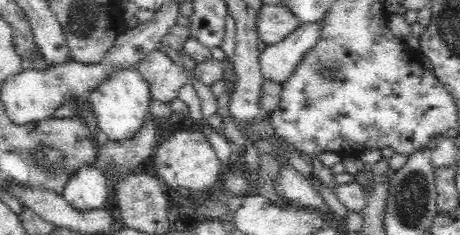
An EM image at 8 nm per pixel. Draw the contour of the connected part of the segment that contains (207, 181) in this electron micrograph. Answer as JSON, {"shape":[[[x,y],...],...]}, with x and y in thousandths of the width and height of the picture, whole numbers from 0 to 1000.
{"shape":[[[439,549],[385,557],[357,613],[343,621],[335,689],[343,740],[357,757],[365,791],[404,800],[417,817],[454,817],[461,800],[470,800],[478,749],[483,753],[493,728]]]}

